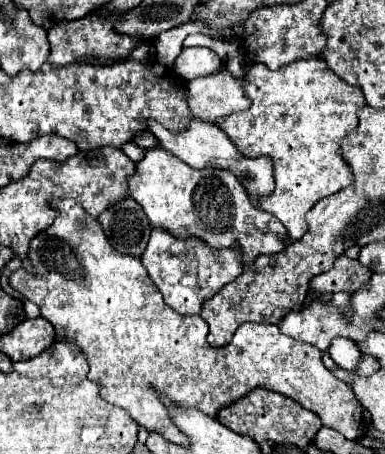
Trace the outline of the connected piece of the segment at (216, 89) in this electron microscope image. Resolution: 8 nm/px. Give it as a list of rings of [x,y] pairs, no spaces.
[[[223,63],[217,73],[189,81],[189,109],[197,119],[217,125],[227,115],[249,109],[251,101],[243,85],[245,77],[231,75]]]

